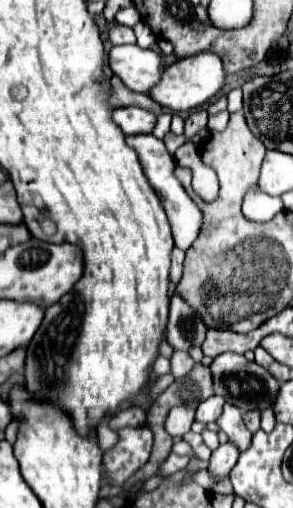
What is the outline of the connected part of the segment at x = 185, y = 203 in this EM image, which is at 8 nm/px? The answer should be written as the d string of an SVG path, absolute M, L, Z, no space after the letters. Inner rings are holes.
M150 133L148 135L130 135L130 137L126 137L126 143L136 149L138 159L140 159L142 169L144 169L144 175L146 175L148 183L152 185L152 189L156 191L156 195L160 197L160 201L162 201L162 205L164 205L164 209L166 209L166 213L170 217L170 225L172 225L172 231L174 231L174 243L176 243L176 247L182 249L182 251L190 249L190 245L198 239L200 227L204 223L204 213L190 199L190 195L182 189L182 183L174 177L176 159L168 153L164 141L156 139Z

